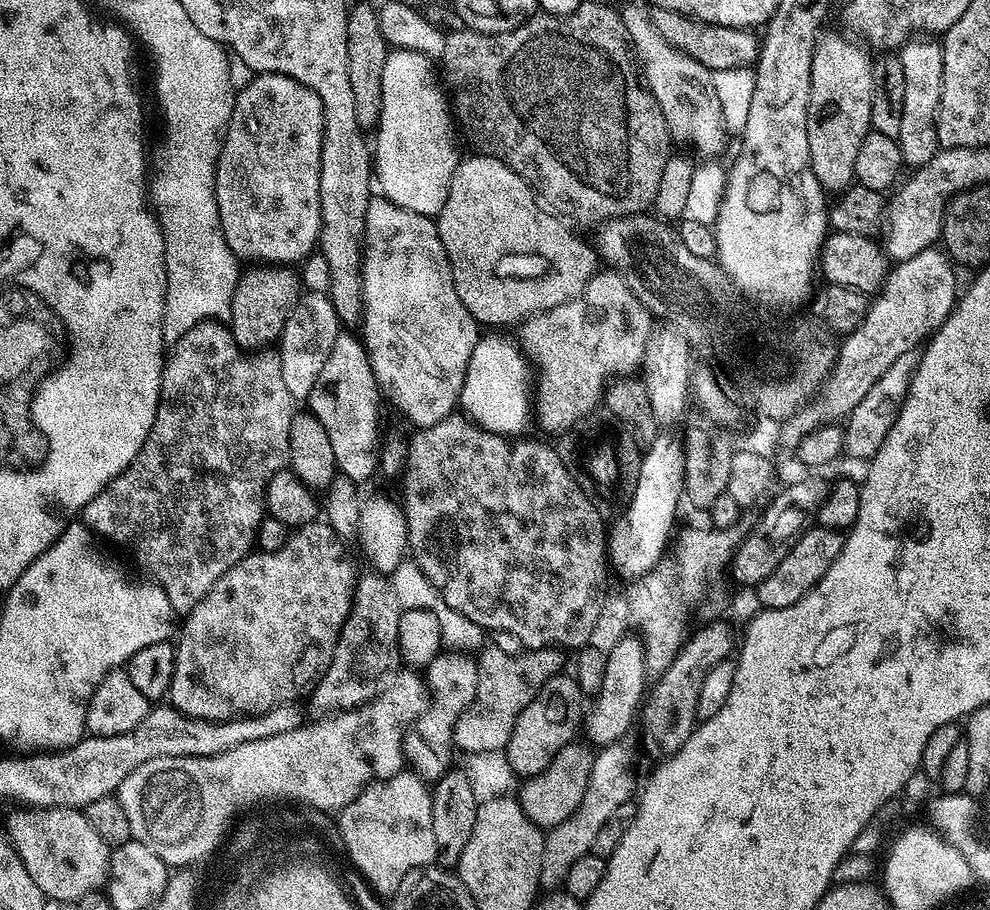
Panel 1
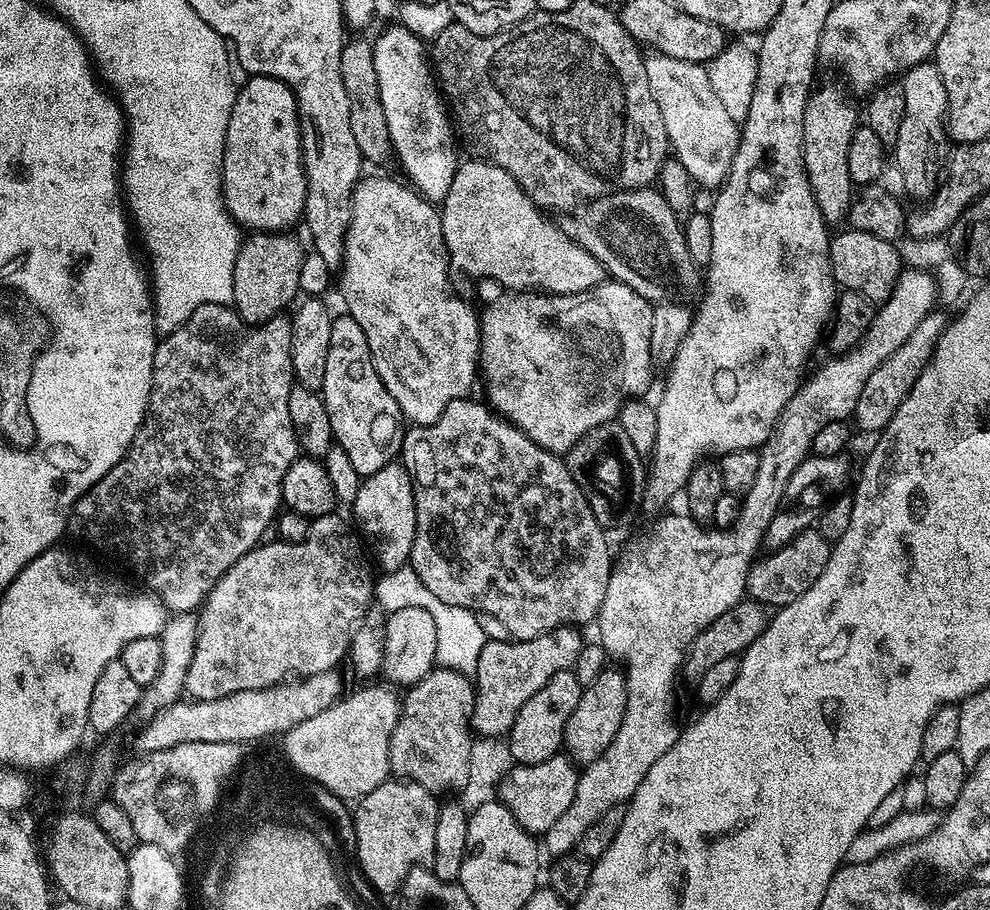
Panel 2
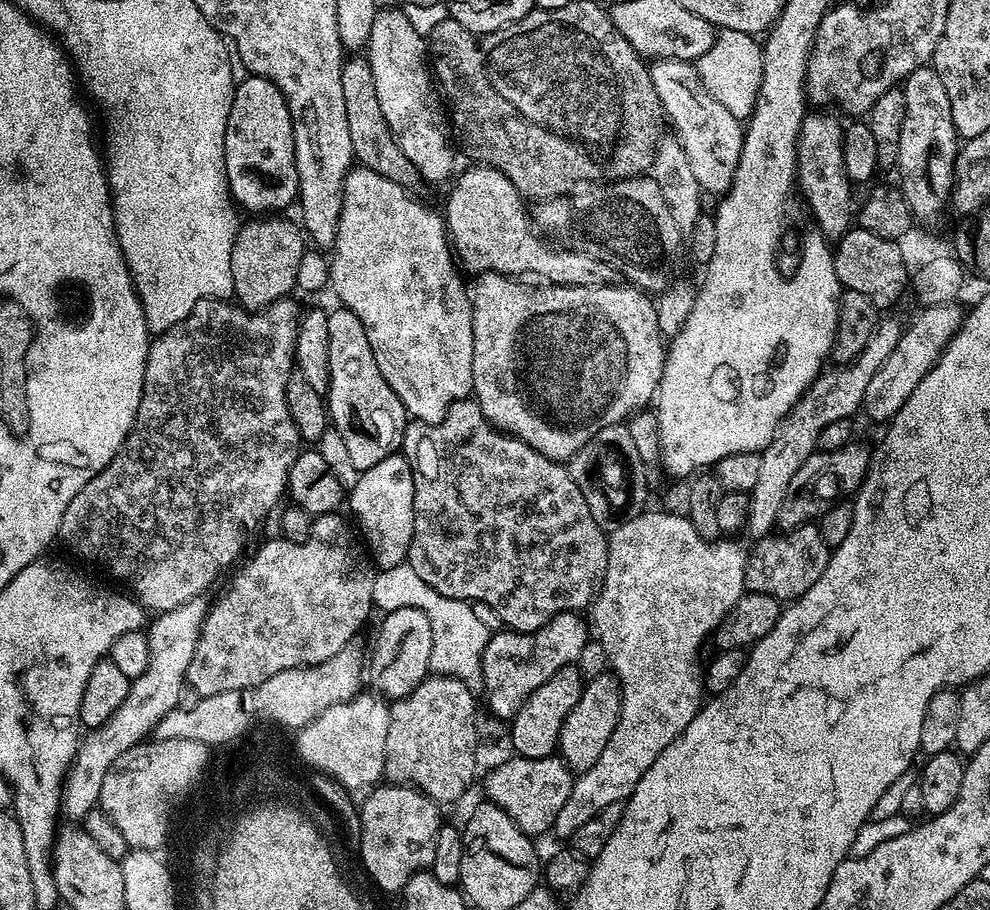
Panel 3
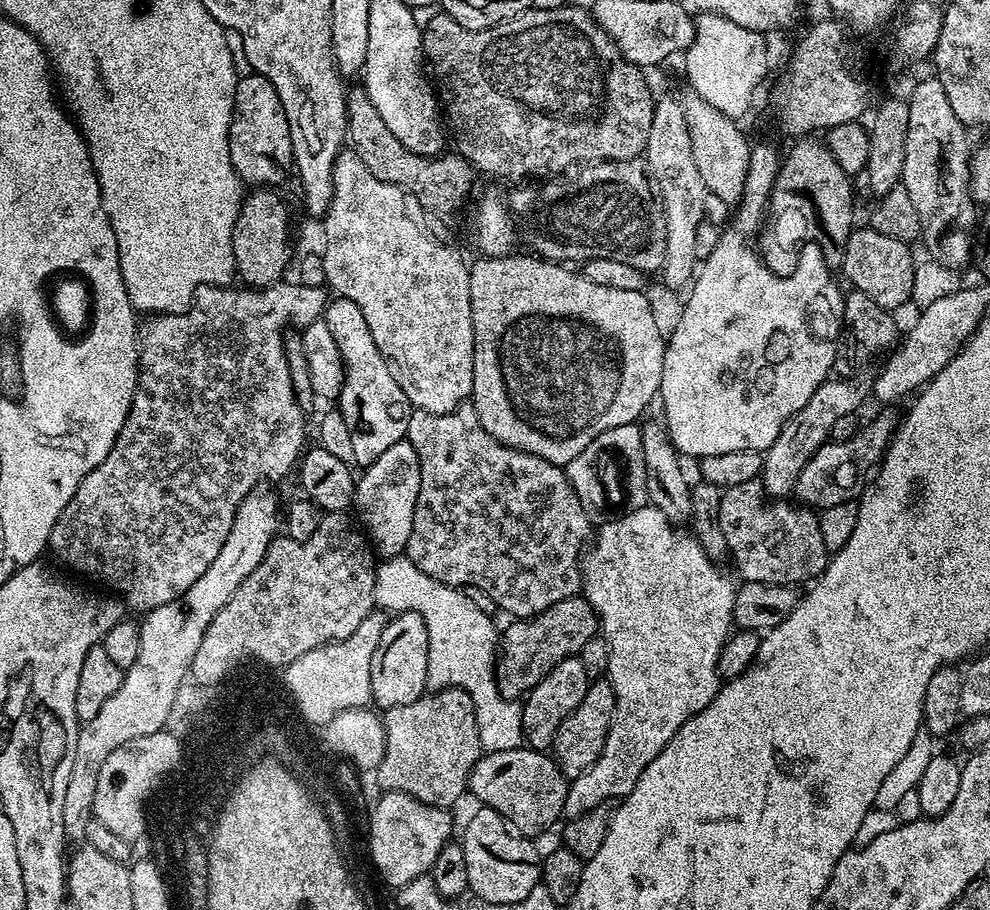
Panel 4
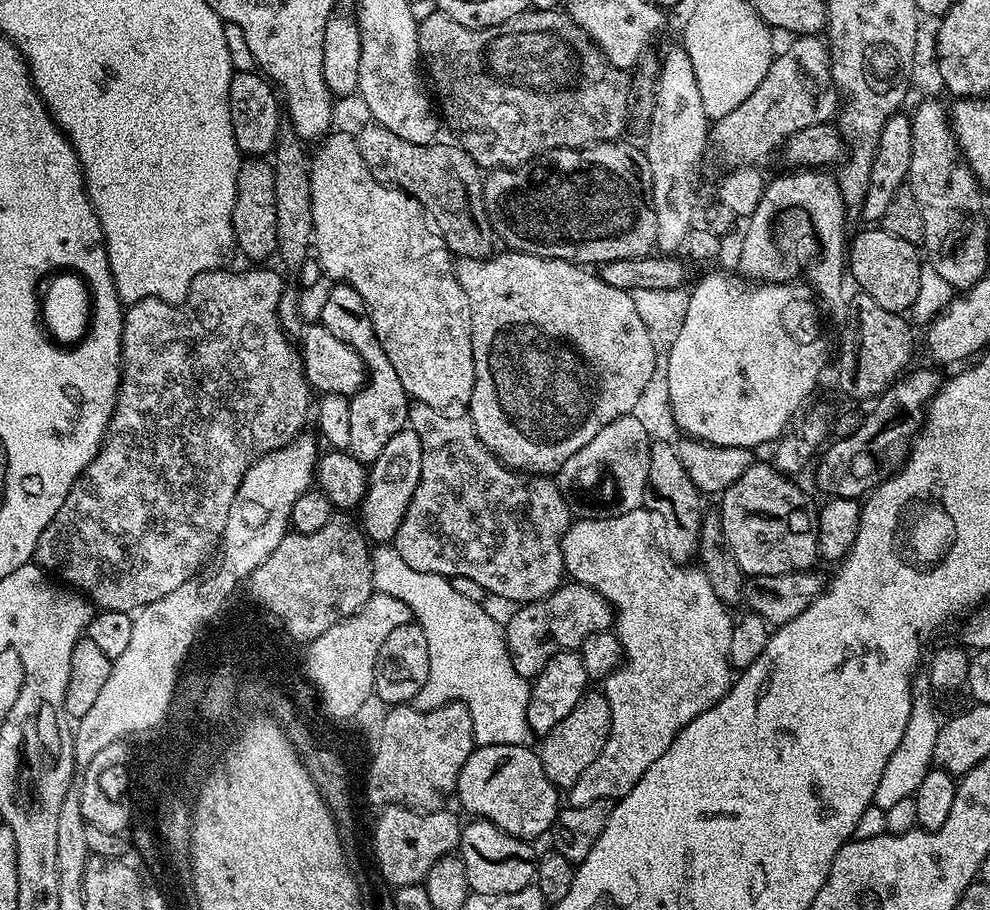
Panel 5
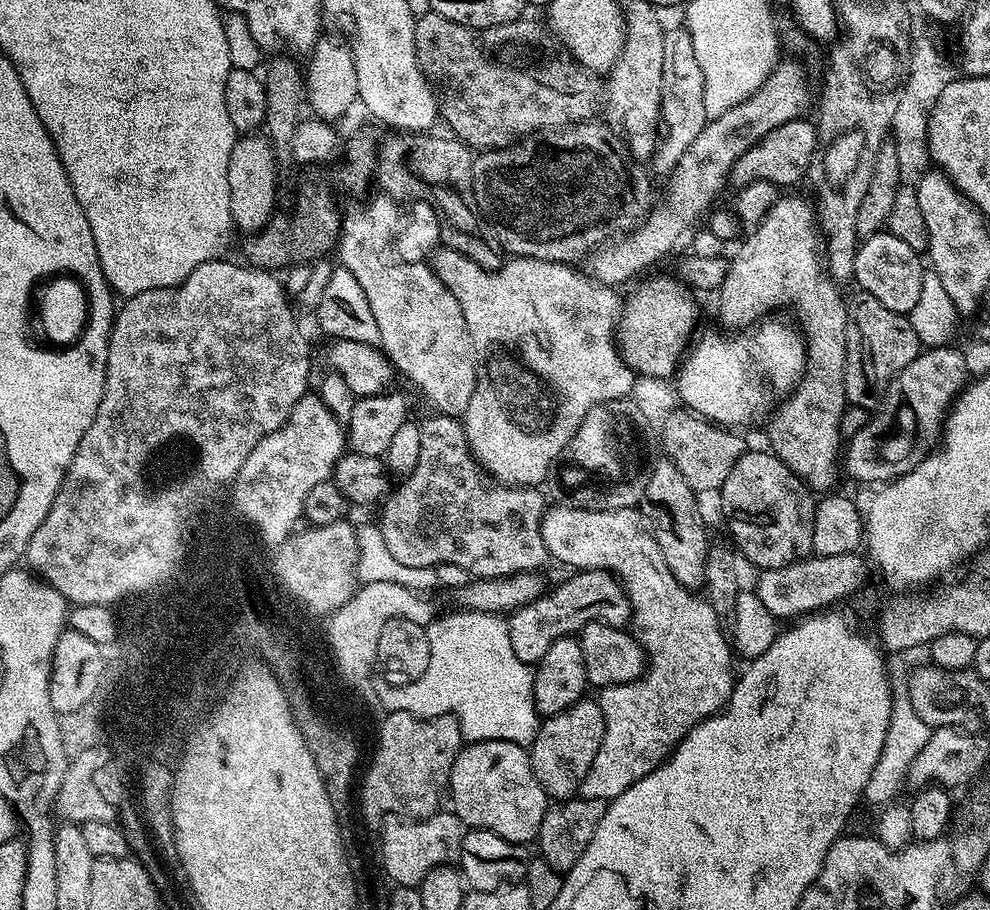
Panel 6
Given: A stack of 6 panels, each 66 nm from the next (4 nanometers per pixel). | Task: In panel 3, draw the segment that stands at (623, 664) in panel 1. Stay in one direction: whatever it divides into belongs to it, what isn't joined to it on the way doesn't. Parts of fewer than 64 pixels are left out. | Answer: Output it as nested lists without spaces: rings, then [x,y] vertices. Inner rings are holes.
[[[605,670],[600,676],[585,683],[582,694],[578,698],[578,706],[566,714],[566,722],[562,722],[562,734],[558,745],[558,755],[573,773],[579,774],[590,770],[594,762],[598,762],[602,750],[606,750],[606,742],[610,742],[610,734],[614,726],[618,726],[618,714],[622,706],[620,681],[611,671]]]

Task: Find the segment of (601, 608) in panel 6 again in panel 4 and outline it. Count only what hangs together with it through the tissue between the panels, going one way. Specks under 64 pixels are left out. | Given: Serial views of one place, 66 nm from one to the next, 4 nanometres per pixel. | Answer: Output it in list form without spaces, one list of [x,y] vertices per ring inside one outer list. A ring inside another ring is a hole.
[[[580,594],[554,602],[554,606],[542,610],[542,614],[516,618],[511,623],[502,632],[502,667],[498,672],[500,691],[509,698],[523,697],[535,684],[542,682],[558,662],[580,653],[582,646],[598,632],[596,610]]]

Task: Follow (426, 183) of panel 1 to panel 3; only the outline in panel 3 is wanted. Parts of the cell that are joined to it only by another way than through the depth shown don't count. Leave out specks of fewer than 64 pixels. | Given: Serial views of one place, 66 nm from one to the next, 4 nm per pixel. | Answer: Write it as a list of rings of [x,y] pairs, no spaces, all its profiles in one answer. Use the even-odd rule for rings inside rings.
[[[387,8],[377,12],[374,30],[370,30],[366,49],[370,70],[374,70],[374,90],[378,94],[378,106],[382,106],[382,114],[386,114],[386,122],[402,154],[410,158],[421,177],[425,181],[444,180],[448,175],[453,175],[454,140],[450,135],[450,120],[446,115],[441,93],[434,83],[428,46],[425,37],[410,26],[403,10],[396,9],[395,12],[394,9]]]

